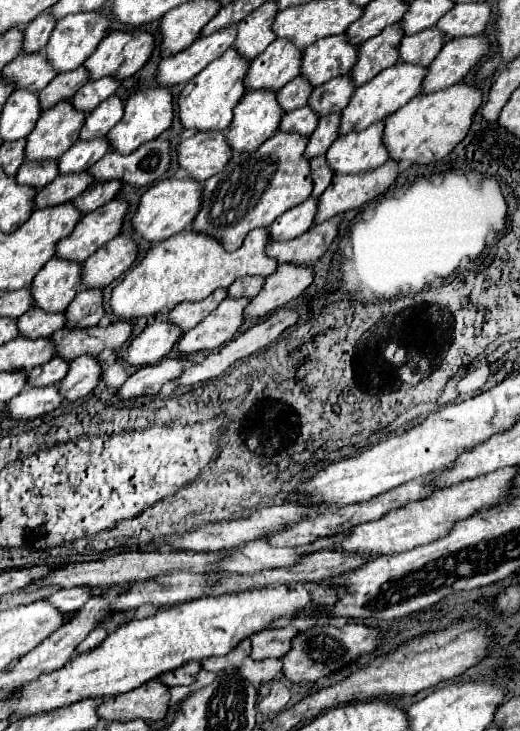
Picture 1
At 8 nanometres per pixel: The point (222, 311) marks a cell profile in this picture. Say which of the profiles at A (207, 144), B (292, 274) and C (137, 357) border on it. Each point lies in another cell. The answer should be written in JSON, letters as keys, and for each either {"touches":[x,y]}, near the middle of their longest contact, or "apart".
{"A":"apart","B":{"touches":[245,308]},"C":{"touches":[179,339]}}

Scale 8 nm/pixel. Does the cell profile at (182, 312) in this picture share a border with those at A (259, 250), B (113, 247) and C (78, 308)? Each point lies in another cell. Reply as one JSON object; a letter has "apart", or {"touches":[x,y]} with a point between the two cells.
{"A":{"touches":[197,300]},"B":"apart","C":"apart"}

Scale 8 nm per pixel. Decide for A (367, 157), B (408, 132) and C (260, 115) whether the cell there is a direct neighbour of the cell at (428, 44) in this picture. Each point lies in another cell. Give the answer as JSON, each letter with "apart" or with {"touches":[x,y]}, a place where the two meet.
{"A":"apart","B":"apart","C":"apart"}

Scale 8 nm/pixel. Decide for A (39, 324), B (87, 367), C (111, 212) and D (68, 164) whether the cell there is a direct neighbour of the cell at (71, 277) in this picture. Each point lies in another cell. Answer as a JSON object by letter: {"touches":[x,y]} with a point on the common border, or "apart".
{"A":{"touches":[48,312]},"B":"apart","C":{"touches":[68,259]},"D":"apart"}

